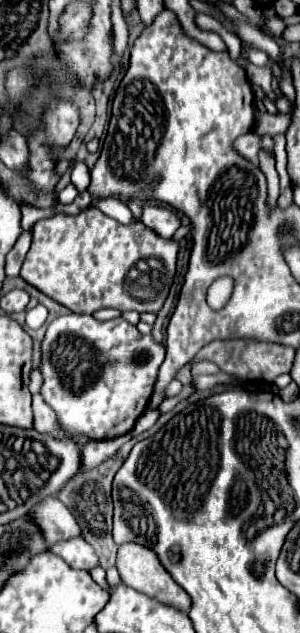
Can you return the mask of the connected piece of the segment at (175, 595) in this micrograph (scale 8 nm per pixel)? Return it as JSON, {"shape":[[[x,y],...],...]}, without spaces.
{"shape":[[[124,543],[118,547],[118,559],[116,559],[116,569],[120,573],[120,579],[125,585],[138,589],[158,601],[172,607],[178,607],[178,610],[188,612],[190,609],[190,597],[186,595],[186,591],[182,591],[182,587],[172,579],[172,575],[162,567],[158,555],[138,543]]]}

